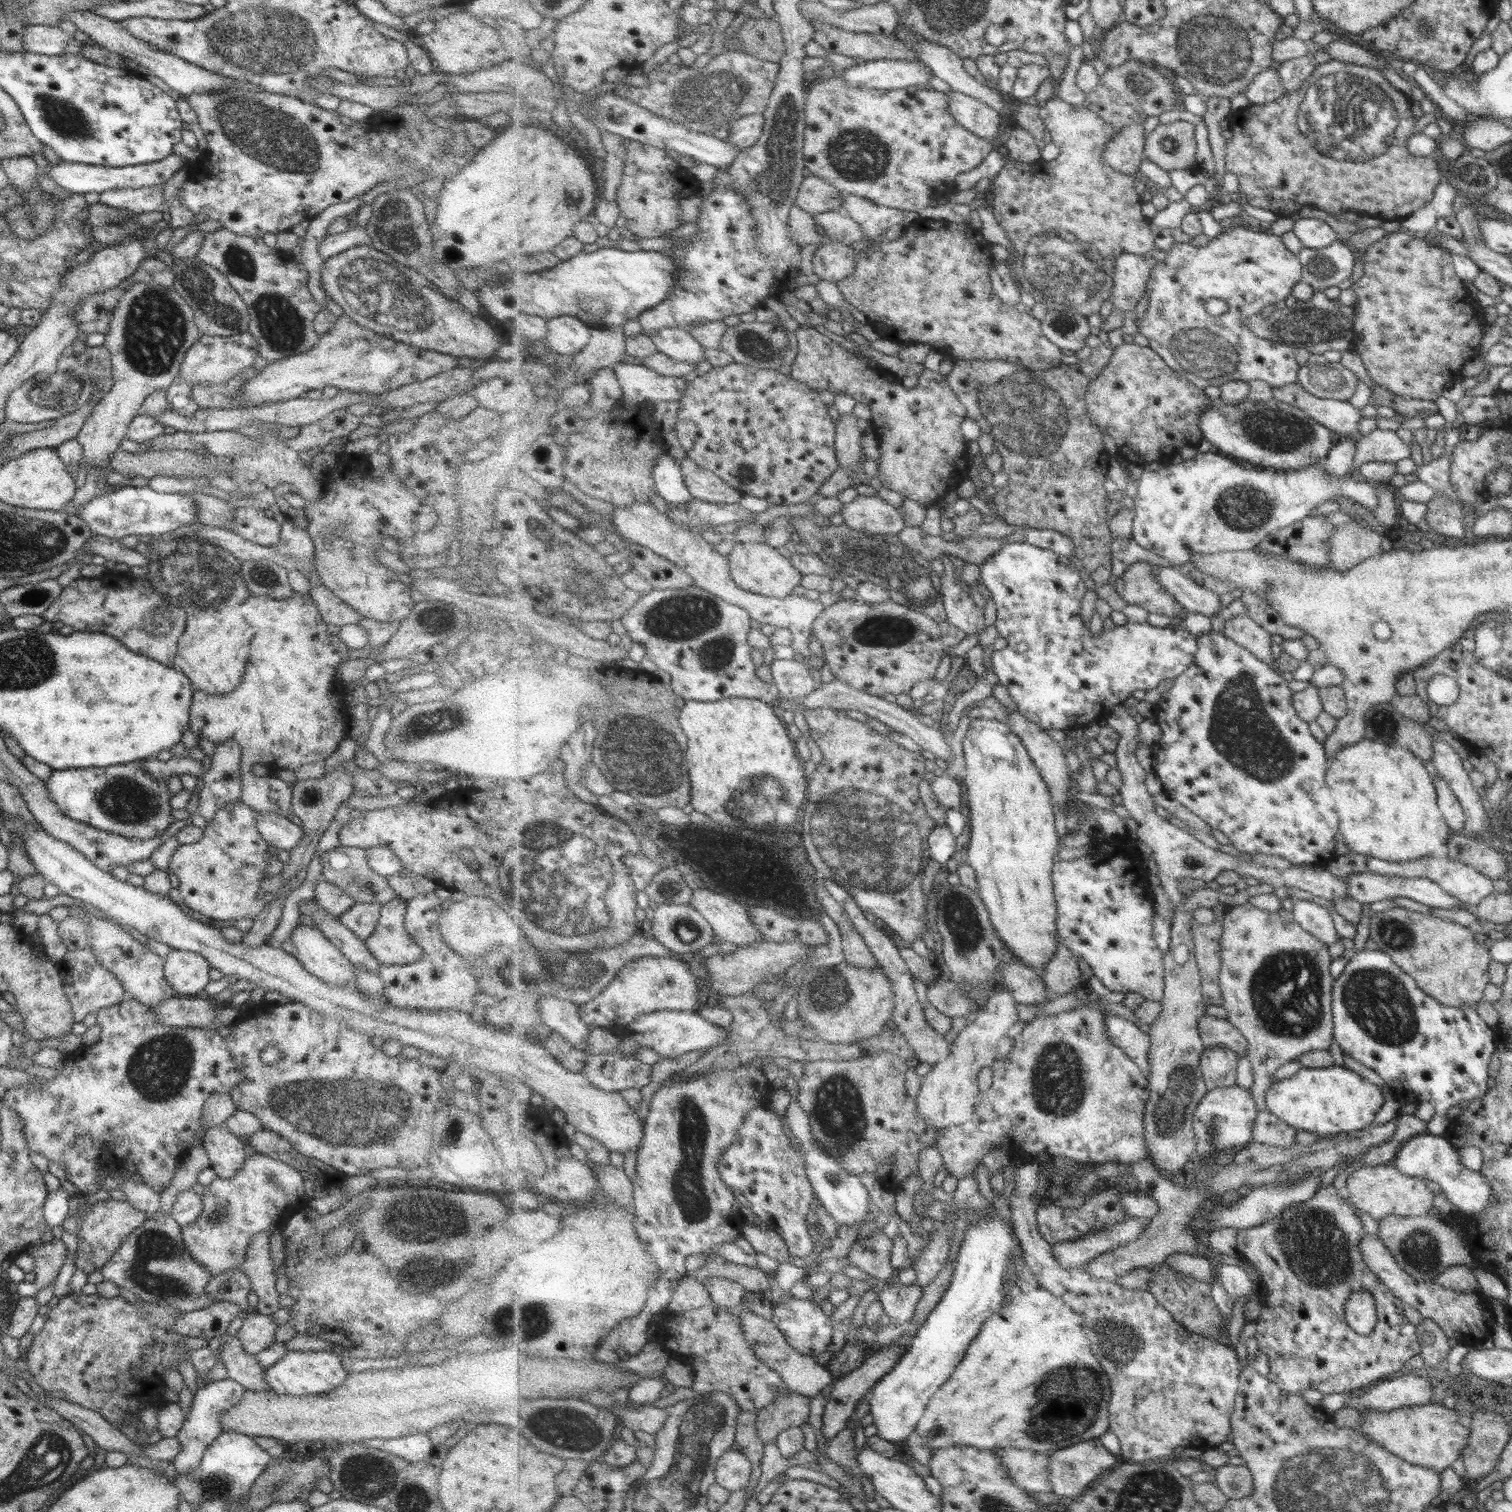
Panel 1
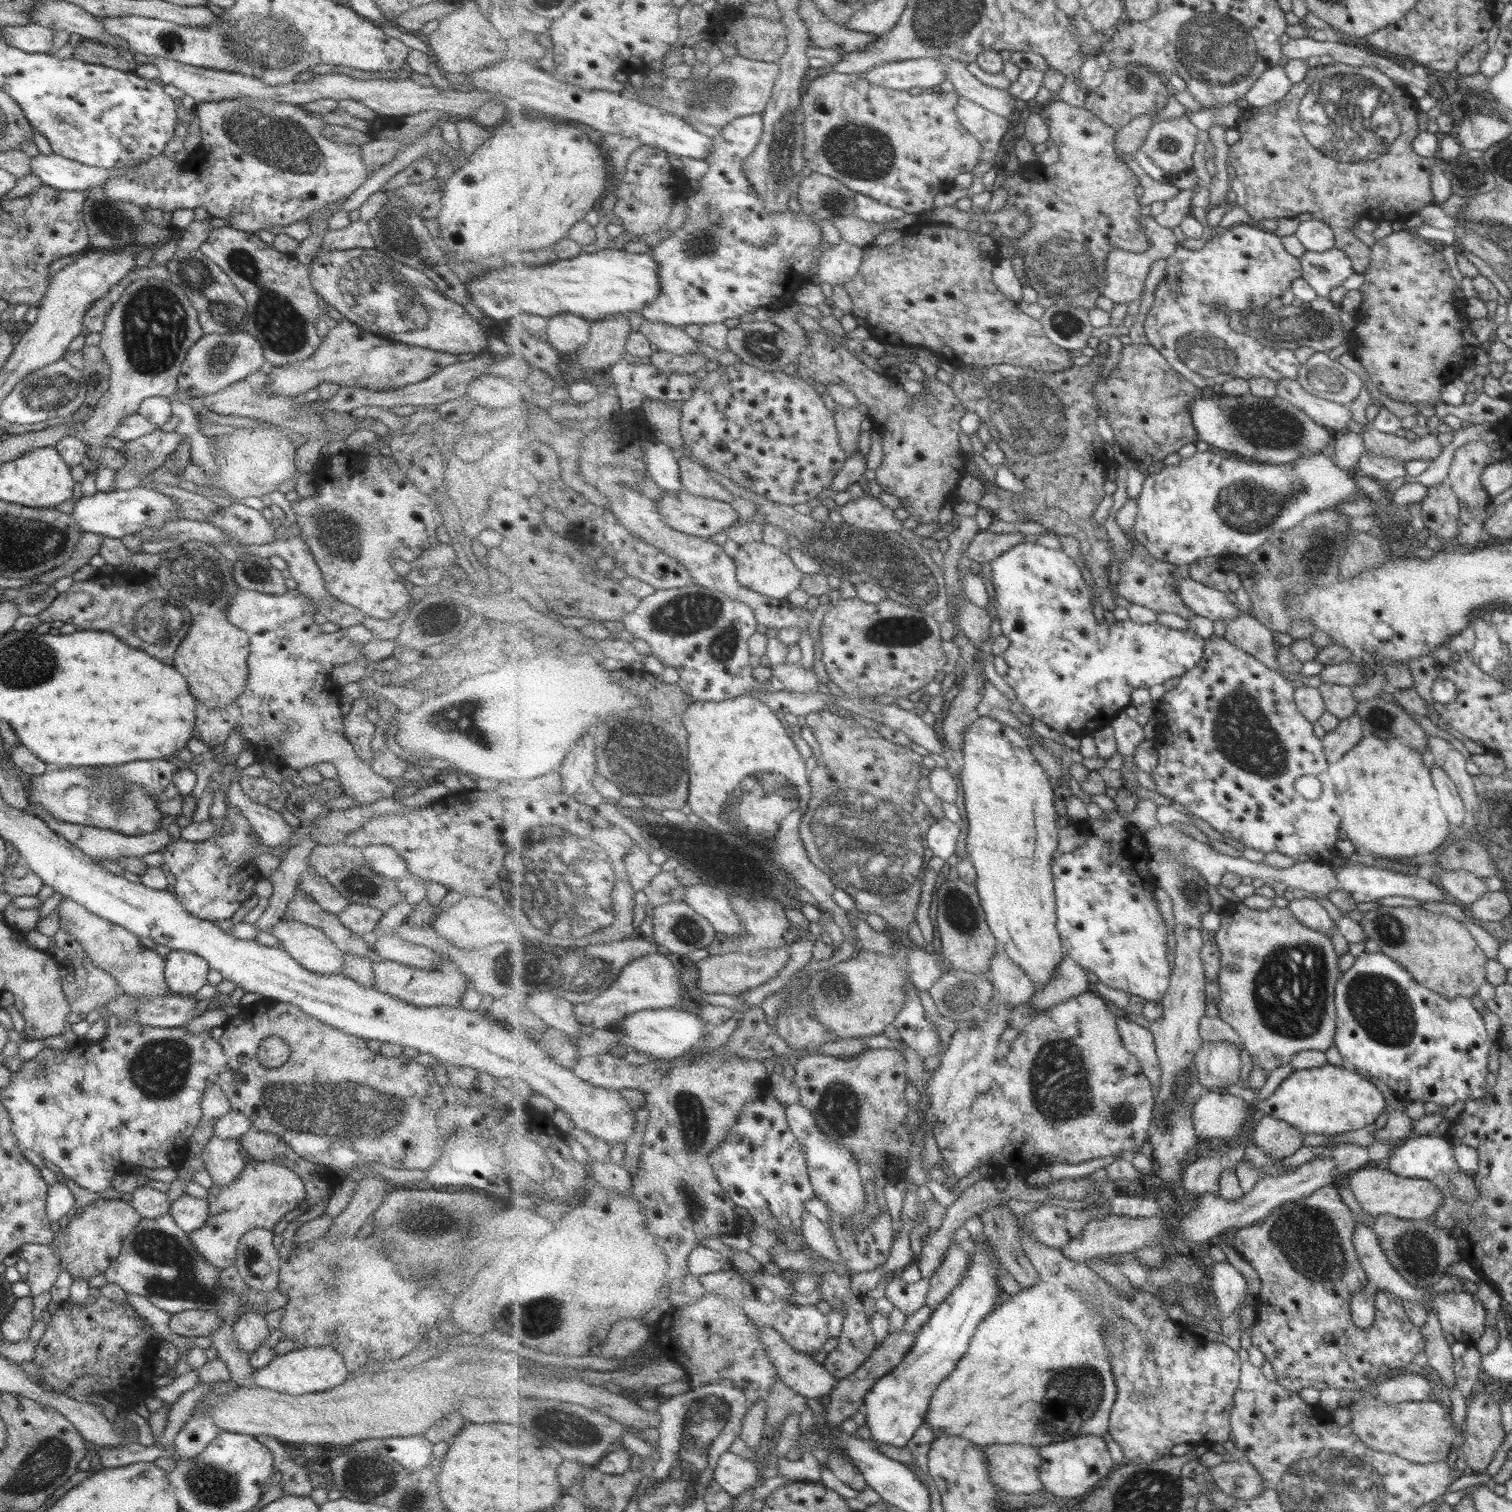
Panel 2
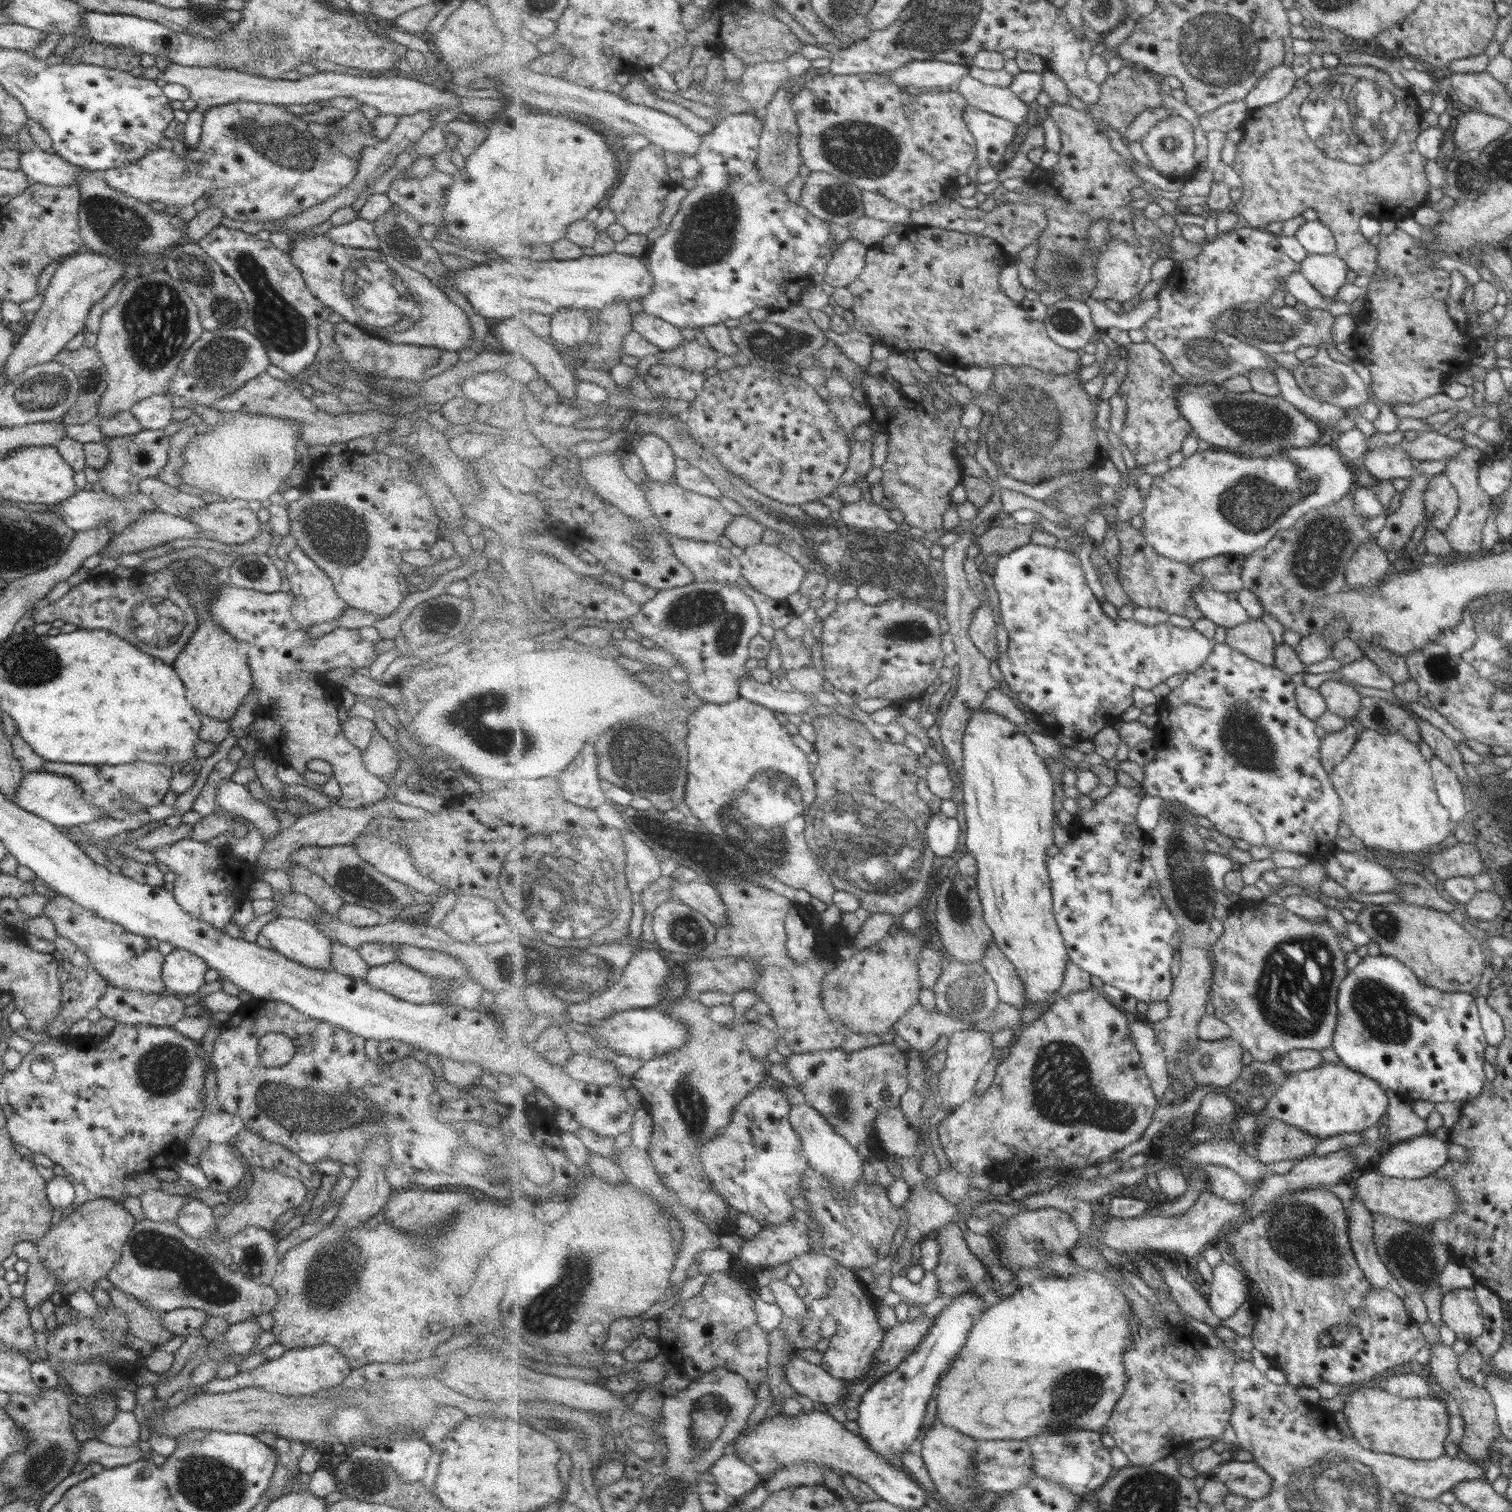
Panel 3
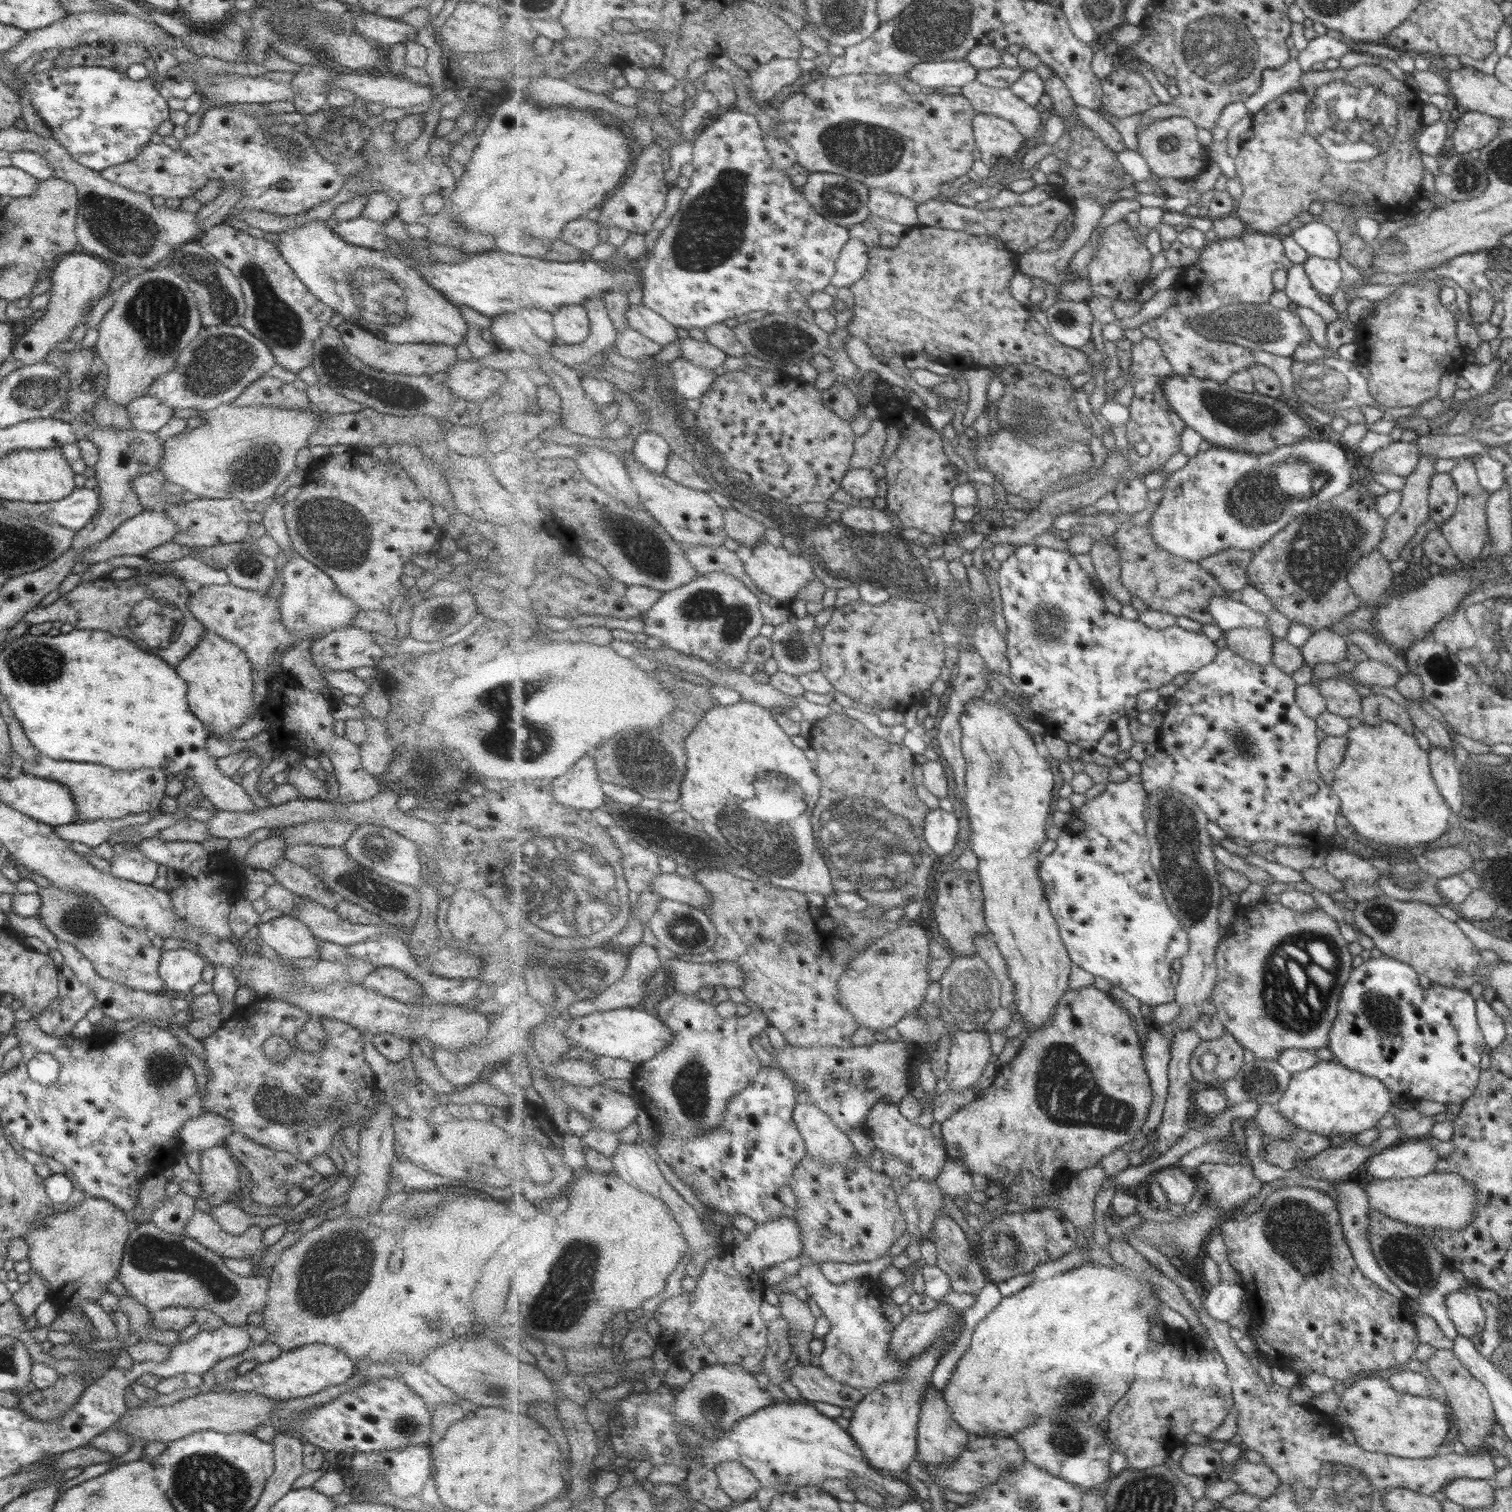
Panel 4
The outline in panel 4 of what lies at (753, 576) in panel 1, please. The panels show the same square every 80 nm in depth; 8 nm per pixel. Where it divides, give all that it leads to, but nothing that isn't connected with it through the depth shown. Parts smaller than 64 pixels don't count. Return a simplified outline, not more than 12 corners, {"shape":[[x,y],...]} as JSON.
{"shape":[[768,542],[746,572],[762,592],[796,599],[817,577],[808,558]]}

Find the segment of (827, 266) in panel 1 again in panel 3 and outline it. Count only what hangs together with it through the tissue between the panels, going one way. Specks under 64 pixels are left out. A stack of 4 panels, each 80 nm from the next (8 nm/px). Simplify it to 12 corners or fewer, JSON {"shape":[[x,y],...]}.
{"shape":[[851,237],[835,251],[827,282],[849,287],[871,248]]}

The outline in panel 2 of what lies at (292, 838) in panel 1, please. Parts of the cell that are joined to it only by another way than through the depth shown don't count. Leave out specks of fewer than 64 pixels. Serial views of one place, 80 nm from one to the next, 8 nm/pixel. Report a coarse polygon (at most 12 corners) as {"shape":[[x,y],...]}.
{"shape":[[232,782],[225,804],[239,808],[264,844],[276,847],[293,827],[280,813],[260,806]]}

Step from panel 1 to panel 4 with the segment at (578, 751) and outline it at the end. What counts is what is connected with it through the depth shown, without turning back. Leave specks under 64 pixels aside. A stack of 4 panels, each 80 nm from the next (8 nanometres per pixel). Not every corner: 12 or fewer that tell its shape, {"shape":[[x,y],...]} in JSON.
{"shape":[[594,754],[554,780],[559,804],[595,811],[607,792]]}

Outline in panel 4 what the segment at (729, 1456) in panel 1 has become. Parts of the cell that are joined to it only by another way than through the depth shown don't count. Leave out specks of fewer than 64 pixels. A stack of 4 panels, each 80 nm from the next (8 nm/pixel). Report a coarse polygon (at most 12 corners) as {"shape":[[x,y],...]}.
{"shape":[[738,1462],[715,1467],[734,1506],[754,1499],[763,1483]]}

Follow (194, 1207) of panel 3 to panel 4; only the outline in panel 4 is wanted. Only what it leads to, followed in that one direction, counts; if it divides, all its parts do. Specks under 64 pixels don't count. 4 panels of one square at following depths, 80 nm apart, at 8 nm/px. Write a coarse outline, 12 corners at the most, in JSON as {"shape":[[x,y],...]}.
{"shape":[[197,1210],[184,1236],[221,1257],[252,1258],[259,1270],[264,1230],[249,1226],[242,1235],[223,1231],[211,1213]]}

